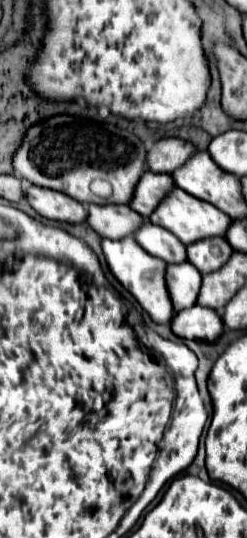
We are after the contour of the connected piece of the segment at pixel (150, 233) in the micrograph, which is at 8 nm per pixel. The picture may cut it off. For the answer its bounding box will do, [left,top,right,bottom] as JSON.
[135,220,187,264]

